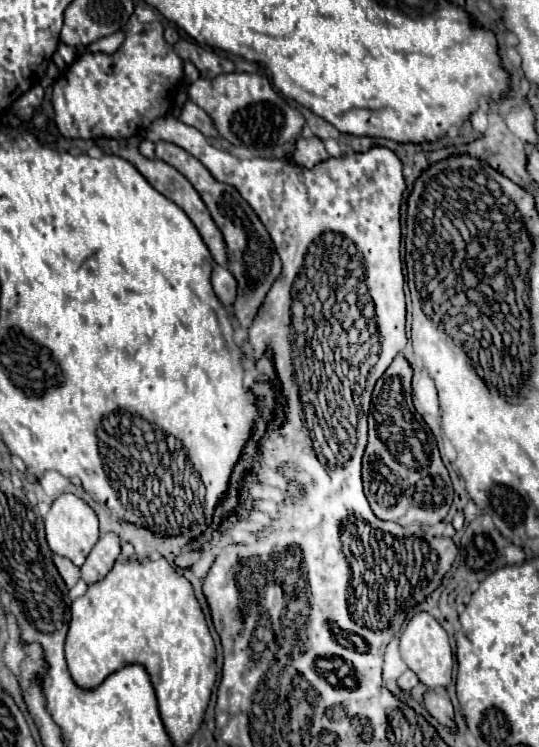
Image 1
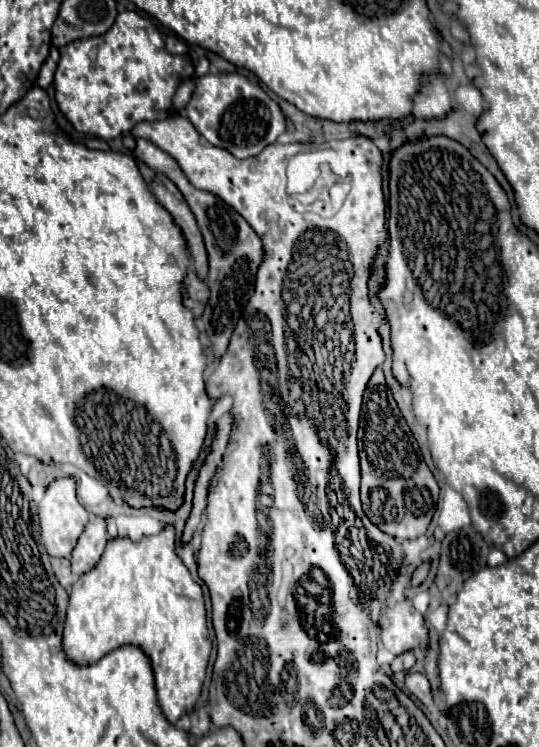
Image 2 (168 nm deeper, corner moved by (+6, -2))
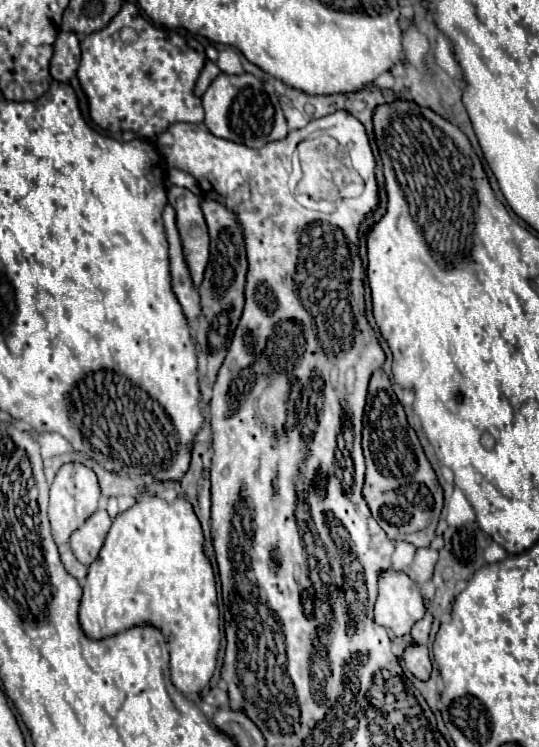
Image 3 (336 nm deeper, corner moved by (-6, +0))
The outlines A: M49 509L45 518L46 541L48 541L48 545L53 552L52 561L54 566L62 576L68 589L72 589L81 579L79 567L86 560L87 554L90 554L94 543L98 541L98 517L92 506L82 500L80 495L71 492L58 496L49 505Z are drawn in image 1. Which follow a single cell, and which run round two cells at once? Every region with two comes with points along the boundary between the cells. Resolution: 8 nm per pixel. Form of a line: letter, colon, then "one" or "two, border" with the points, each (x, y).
A: two, border (53, 555), (67, 557), (79, 566)

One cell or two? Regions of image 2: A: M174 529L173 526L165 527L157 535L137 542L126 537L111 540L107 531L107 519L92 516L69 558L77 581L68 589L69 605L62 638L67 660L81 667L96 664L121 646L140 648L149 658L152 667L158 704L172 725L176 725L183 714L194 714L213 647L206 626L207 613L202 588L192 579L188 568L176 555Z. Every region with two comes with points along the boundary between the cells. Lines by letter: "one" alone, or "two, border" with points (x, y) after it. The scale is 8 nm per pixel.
A: two, border (109, 539), (95, 566), (77, 577)

